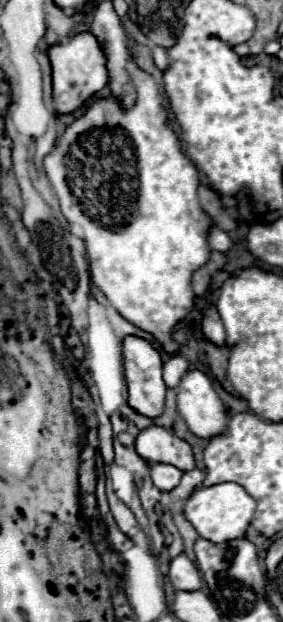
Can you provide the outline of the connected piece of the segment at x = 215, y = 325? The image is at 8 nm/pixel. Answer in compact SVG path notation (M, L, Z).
M209 305L209 307L203 311L201 329L203 329L203 335L205 335L207 339L211 339L213 343L225 345L225 327L223 327L221 315L219 315L219 311L217 311L215 305Z

